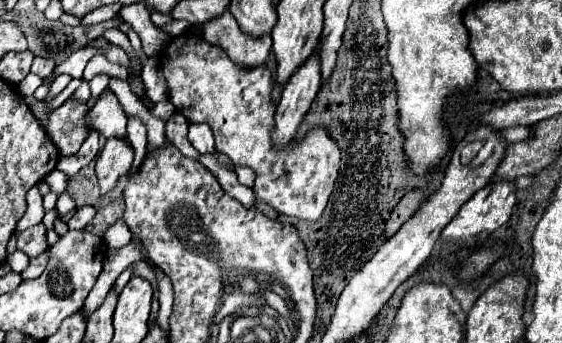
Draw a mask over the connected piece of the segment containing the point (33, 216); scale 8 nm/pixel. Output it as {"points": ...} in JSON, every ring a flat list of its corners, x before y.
{"points":[[37,183,37,185,33,185,31,189,29,189,29,193,27,193,27,213,23,215,23,219,21,219,21,223,17,223,17,231,23,231,23,229,27,229,29,225,33,227,33,225,37,225,41,219,43,219,43,215,45,215,45,209,43,209,43,205,41,205,41,193,39,193,39,187,41,187,41,183]]}

